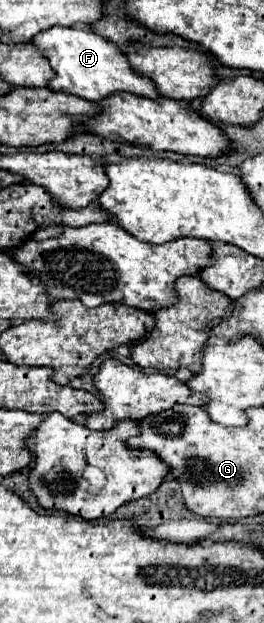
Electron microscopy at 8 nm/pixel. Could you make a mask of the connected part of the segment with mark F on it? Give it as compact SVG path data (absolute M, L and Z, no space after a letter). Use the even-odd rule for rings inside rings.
M53 26L47 30L41 30L31 44L49 60L55 78L49 80L49 88L57 92L69 92L79 98L85 98L89 102L99 102L101 98L115 94L115 92L131 92L145 98L157 98L157 88L147 82L147 78L141 78L135 74L119 48L101 38L99 34L83 28L65 28L65 26Z

